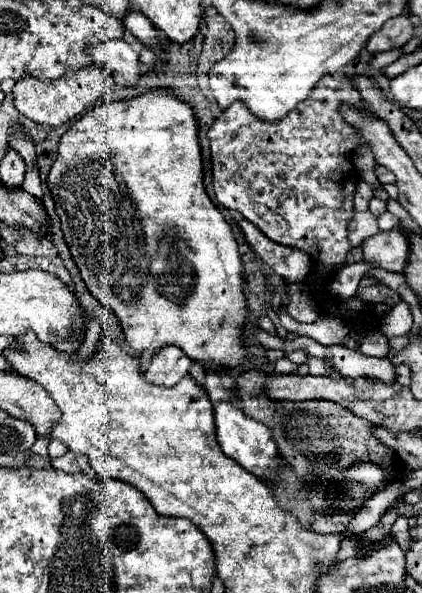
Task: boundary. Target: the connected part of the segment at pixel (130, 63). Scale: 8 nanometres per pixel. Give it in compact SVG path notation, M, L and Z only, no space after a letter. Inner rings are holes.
M106 40L86 50L94 64L114 78L116 84L136 86L140 76L138 52L124 40Z

